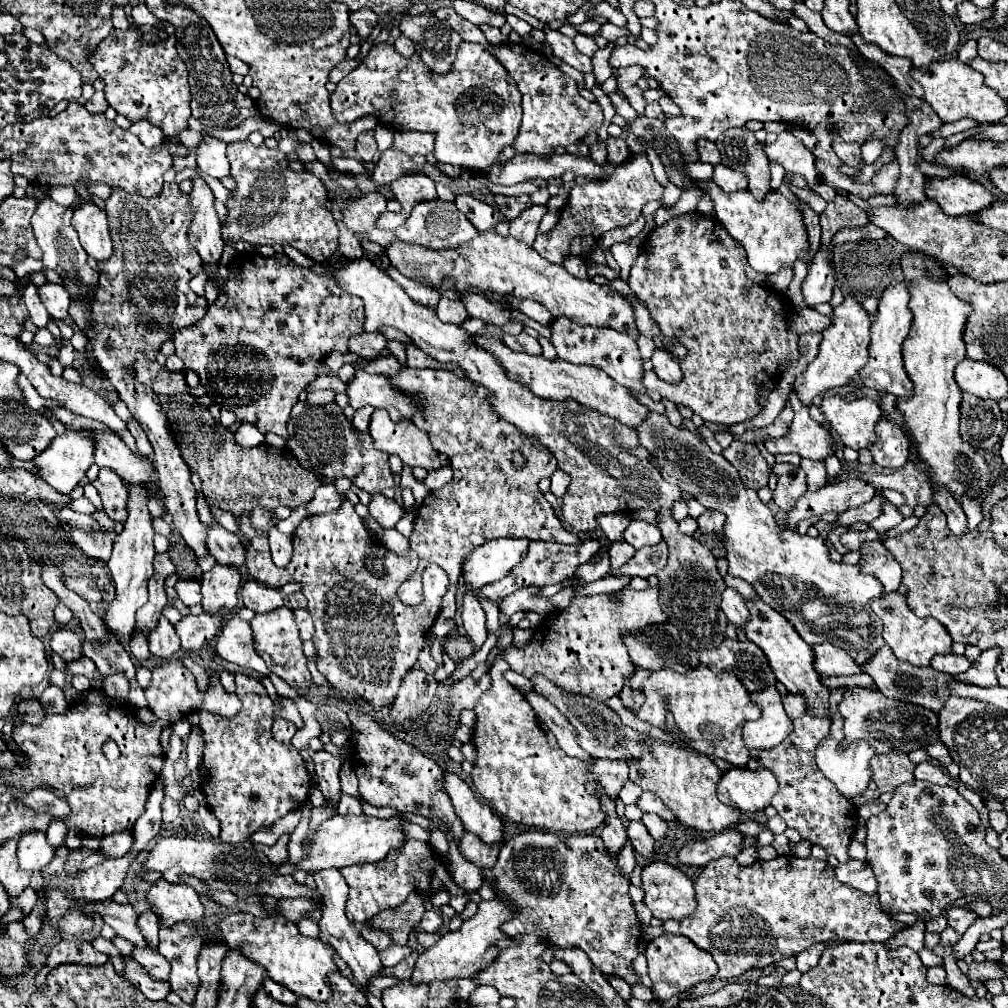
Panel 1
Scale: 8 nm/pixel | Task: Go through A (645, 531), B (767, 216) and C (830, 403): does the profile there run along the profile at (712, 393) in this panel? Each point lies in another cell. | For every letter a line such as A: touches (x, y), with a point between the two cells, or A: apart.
A: apart
B: touches (731, 236)
C: apart

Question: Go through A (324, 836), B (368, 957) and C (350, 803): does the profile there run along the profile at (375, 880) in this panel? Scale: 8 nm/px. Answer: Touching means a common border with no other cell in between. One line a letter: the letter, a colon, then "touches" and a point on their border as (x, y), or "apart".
A: touches (375, 861)
B: touches (347, 899)
C: apart

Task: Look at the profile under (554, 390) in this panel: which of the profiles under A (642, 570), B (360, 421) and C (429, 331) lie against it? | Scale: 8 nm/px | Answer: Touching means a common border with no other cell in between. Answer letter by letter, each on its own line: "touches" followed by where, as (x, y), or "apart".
A: apart
B: apart
C: touches (545, 397)

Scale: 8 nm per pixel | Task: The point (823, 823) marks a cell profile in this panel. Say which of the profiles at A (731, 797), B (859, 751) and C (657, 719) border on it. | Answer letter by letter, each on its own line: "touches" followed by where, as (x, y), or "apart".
A: touches (774, 777)
B: touches (826, 776)
C: touches (748, 758)

